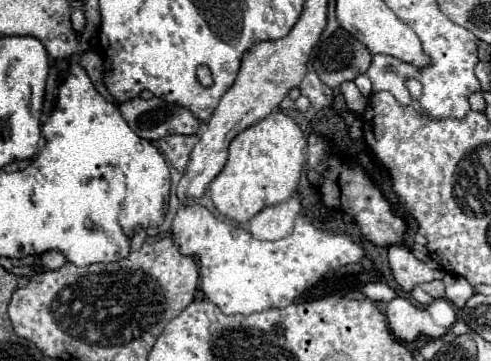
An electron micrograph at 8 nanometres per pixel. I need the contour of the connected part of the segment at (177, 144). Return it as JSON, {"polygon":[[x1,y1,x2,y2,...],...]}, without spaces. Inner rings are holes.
{"polygon":[[166,135,158,141,160,151,166,157,166,161,180,173,184,173,190,153,196,143,198,143,196,135]]}

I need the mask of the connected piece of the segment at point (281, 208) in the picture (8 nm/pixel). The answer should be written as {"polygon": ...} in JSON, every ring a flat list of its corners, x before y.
{"polygon":[[296,199,274,207,264,207,250,221,250,233,260,241,276,241,288,237,294,229,294,219,298,211,300,211,300,203]]}

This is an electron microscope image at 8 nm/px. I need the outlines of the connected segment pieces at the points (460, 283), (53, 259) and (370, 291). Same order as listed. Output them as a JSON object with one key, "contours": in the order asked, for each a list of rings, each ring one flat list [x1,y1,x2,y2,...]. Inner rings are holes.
{"contours":[[[446,275,444,277,444,287,446,287,446,299,450,303,454,303,456,307,464,307,464,303,474,295,472,291,472,285,464,279,464,277,458,277,458,275]],[[50,251,50,253,44,253,44,255,42,255,42,267,44,267,44,271,60,269,64,263,66,263,66,259,64,259,64,255,58,253,58,251]],[[368,283,368,285,364,285,362,291,372,301,384,301,384,303,388,303,388,301,392,301,396,297,396,293,386,283]]]}

